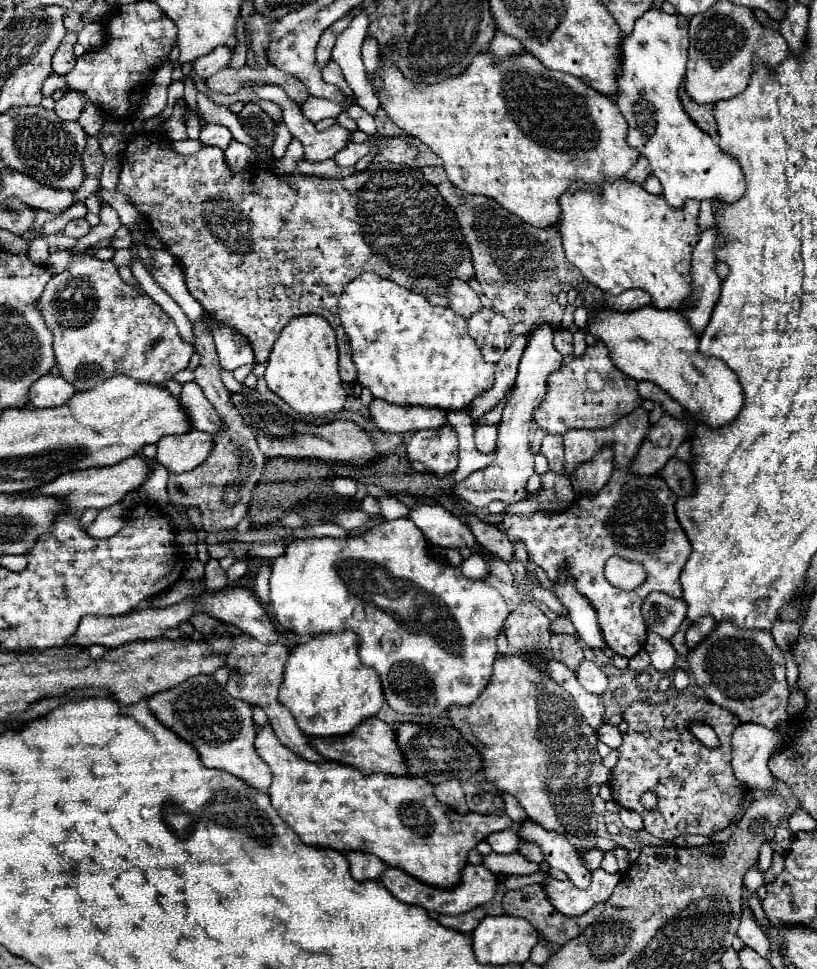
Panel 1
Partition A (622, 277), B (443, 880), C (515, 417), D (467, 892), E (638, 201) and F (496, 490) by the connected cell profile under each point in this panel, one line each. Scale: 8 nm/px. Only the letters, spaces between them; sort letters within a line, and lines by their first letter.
A E
B
C F
D

